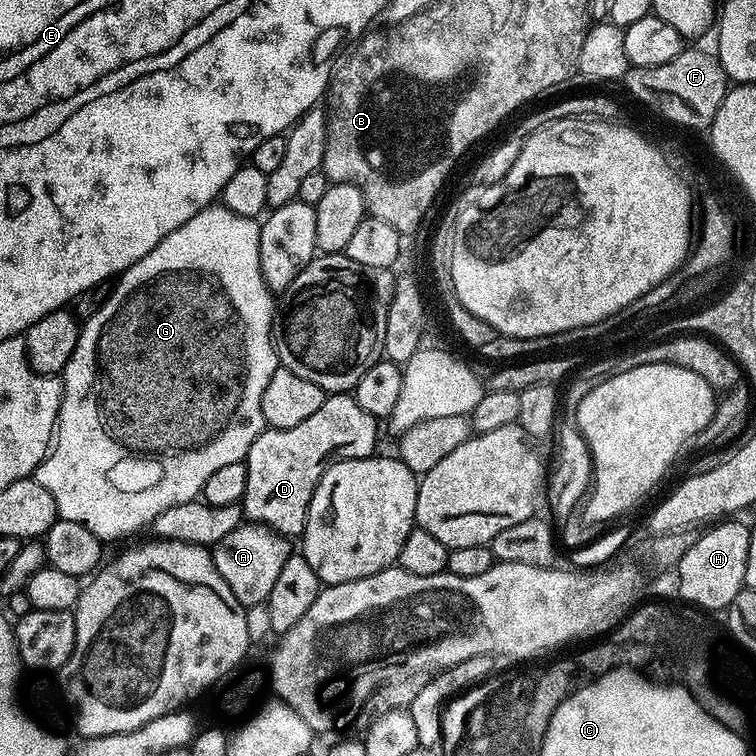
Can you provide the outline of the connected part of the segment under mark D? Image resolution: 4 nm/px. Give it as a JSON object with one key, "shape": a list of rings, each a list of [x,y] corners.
{"shape":[[[325,395],[322,406],[289,428],[268,428],[250,446],[242,512],[251,523],[263,525],[285,538],[303,537],[310,498],[330,465],[373,455],[377,417],[358,406],[355,395]]]}

